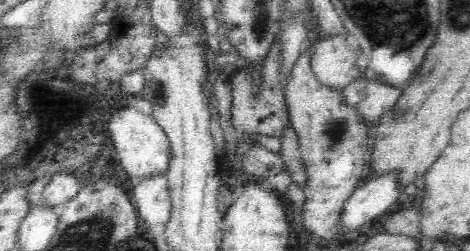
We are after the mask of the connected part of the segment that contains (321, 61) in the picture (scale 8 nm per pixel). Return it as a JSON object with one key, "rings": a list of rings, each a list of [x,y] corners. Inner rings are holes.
{"rings":[[[329,37],[316,41],[310,52],[310,70],[317,83],[332,92],[340,92],[360,78],[355,64],[359,48],[342,37]]]}

